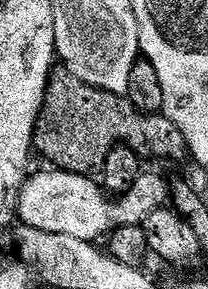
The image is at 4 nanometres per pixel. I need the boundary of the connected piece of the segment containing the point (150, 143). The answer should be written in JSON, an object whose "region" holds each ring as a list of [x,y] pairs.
{"region":[[[65,69],[51,74],[50,86],[46,89],[46,104],[38,117],[38,127],[34,130],[34,151],[42,154],[50,162],[47,164],[53,165],[59,171],[94,177],[104,171],[108,155],[119,144],[131,147],[146,161],[154,158],[167,159],[170,163],[182,163],[188,159],[184,133],[180,133],[180,129],[176,129],[176,125],[172,125],[172,121],[165,115],[146,115],[137,111],[126,97],[96,89]]]}

